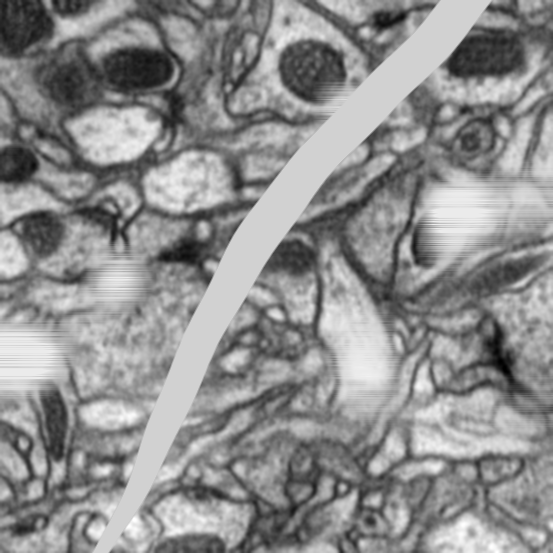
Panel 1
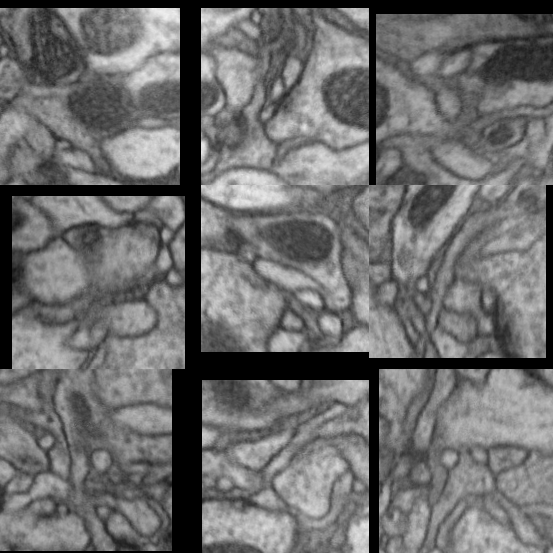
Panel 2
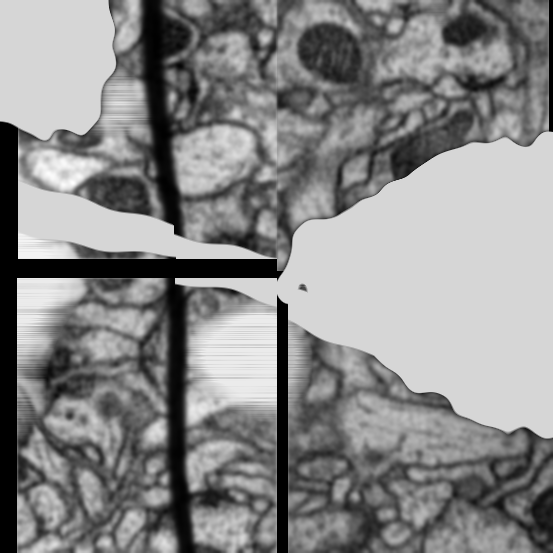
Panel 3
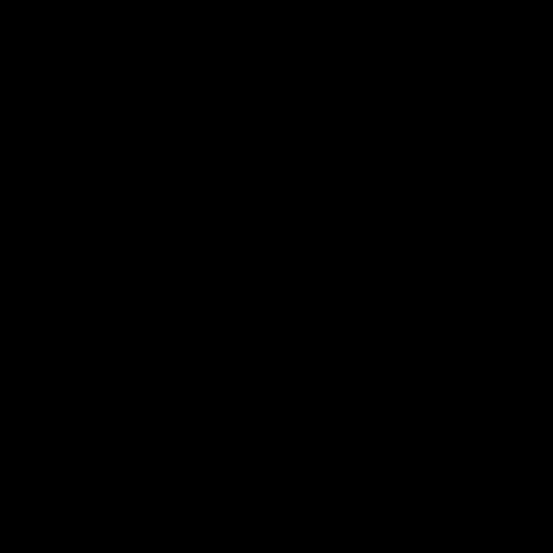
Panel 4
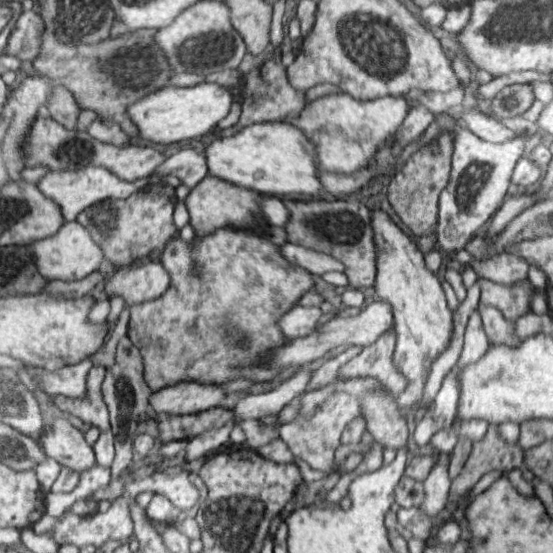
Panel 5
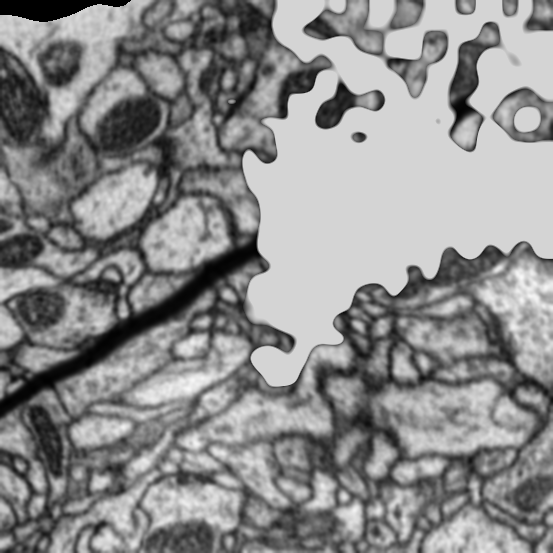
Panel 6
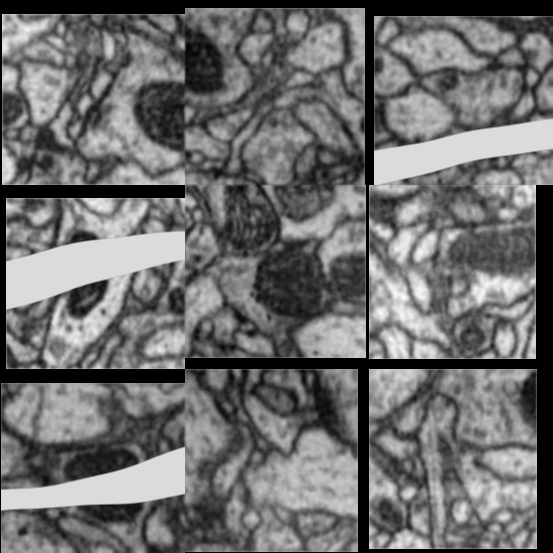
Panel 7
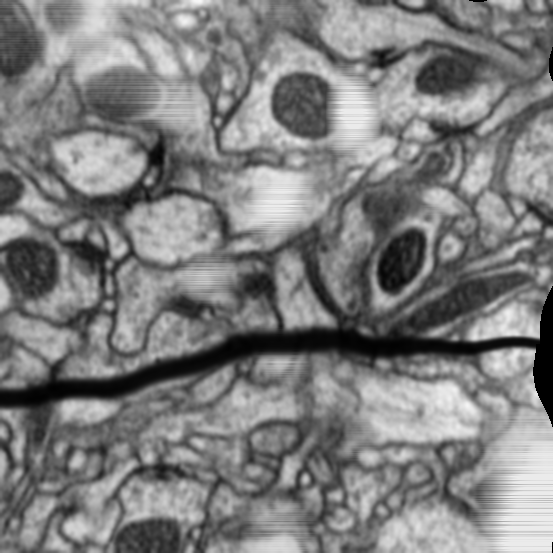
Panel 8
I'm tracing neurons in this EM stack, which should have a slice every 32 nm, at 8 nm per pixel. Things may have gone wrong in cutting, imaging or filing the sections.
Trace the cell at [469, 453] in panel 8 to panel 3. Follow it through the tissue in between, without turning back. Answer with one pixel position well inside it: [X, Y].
[506, 469]

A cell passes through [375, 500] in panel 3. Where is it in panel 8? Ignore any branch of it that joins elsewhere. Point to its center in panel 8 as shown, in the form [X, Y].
[321, 470]

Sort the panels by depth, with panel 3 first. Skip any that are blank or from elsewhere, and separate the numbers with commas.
3, 8, 6, 1, 5, 2, 7

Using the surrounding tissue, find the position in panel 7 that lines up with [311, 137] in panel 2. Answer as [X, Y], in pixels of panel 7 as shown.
[124, 155]

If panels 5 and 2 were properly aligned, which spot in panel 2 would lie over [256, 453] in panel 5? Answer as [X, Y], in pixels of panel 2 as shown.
[248, 502]

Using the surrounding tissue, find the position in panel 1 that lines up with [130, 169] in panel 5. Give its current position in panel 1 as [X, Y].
[71, 189]

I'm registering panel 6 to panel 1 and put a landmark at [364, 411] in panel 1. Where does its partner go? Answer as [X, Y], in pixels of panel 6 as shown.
[339, 397]

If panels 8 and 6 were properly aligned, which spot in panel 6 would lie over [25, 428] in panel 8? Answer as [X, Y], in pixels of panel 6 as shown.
[40, 458]

